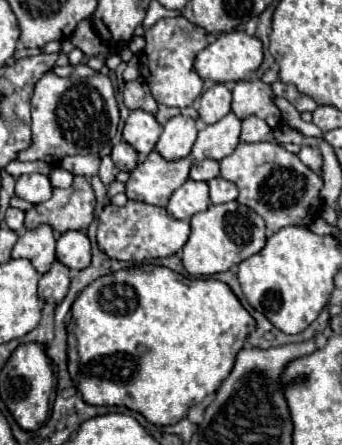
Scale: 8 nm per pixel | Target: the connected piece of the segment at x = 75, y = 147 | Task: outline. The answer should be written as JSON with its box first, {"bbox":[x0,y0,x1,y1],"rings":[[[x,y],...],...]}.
{"bbox":[19,63,119,163],"rings":[[[85,63],[73,67],[69,77],[57,77],[47,71],[35,85],[31,97],[31,147],[19,151],[19,161],[45,161],[59,163],[67,155],[97,155],[115,137],[119,123],[119,107],[111,79],[99,71],[93,71]]]}

